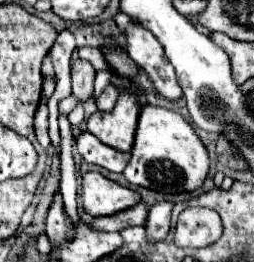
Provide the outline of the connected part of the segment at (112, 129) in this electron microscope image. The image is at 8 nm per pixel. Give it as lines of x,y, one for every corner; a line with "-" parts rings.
112,77
112,85
118,85
118,101
112,113
94,113
88,119
88,131
96,135
108,147
118,151
130,151
134,145
134,129
138,127
138,113
142,105
132,93
132,81
126,77

